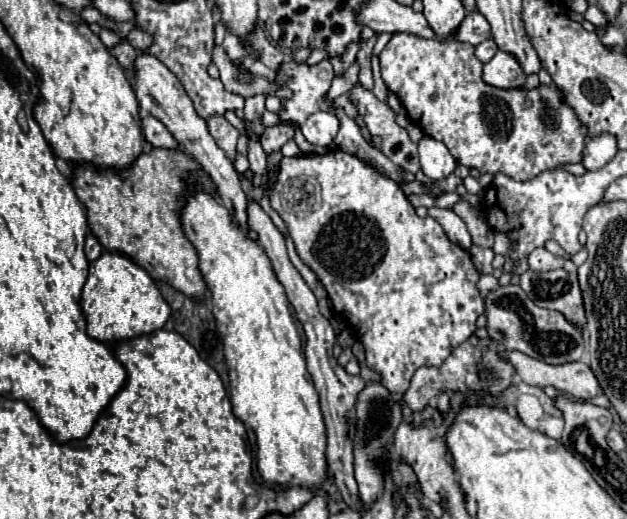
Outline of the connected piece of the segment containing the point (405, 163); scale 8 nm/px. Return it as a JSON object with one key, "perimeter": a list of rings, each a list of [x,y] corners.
{"perimeter":[[[360,85],[352,87],[352,101],[364,117],[368,131],[382,139],[380,151],[404,171],[418,173],[418,145],[410,139],[408,131],[396,123],[396,113],[386,103],[378,101],[372,91],[364,91]]]}

